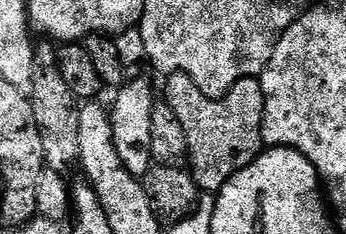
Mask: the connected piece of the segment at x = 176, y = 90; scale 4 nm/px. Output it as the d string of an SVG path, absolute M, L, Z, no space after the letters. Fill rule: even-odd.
M171 72L165 77L164 102L172 106L184 134L188 134L188 171L206 194L217 194L240 170L244 170L264 151L262 119L264 118L264 90L258 78L241 80L227 96L219 100L205 96L183 72Z

